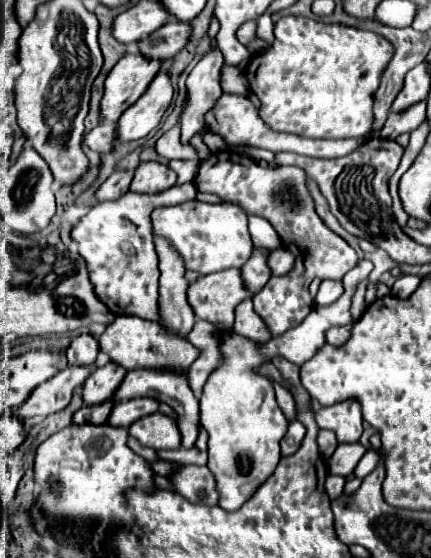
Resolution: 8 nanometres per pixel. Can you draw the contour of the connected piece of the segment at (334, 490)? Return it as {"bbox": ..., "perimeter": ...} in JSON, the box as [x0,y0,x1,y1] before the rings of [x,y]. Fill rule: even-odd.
{"bbox":[325,476,346,500],"perimeter":[[[327,476],[325,490],[331,500],[338,498],[343,492],[346,479],[341,476]]]}

